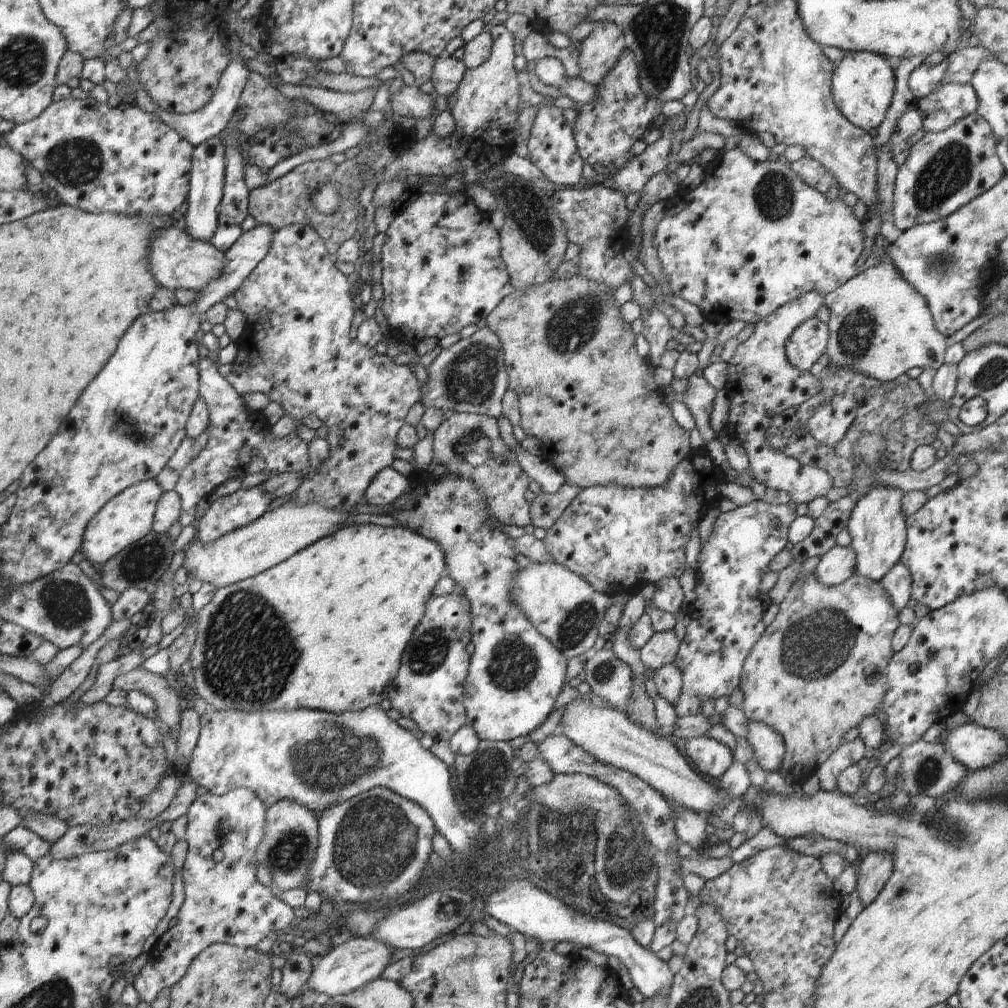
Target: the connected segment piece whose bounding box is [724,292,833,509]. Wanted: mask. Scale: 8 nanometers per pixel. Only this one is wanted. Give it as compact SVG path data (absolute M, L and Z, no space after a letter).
M808 292L758 322L752 336L736 348L734 357L727 363L728 379L724 389L729 400L728 423L734 426L736 440L746 450L755 480L769 489L788 492L790 499L801 509L816 498L826 497L833 488L832 478L820 468L801 464L786 454L772 450L766 442L766 430L774 416L782 414L786 408L806 403L820 391L820 381L815 376L798 370L788 362L785 346L796 328L807 319L816 317L822 305L822 295Z

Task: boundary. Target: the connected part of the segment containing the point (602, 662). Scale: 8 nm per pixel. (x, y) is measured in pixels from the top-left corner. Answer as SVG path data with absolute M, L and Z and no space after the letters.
M611 650L591 651L584 672L592 693L612 707L623 709L630 702L630 694L634 694L632 668L619 660Z

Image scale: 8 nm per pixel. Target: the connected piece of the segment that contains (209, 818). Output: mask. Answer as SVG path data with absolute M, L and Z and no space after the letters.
M236 788L226 795L207 793L194 800L187 813L185 834L188 853L183 865L184 904L178 912L178 924L168 929L152 946L148 953L148 963L134 976L133 985L140 1002L152 1004L157 994L177 984L184 978L188 966L194 958L216 943L225 943L241 948L251 948L264 940L272 932L286 932L295 918L294 905L288 905L272 894L272 891L257 880L256 848L262 844L266 828L268 806L248 788Z

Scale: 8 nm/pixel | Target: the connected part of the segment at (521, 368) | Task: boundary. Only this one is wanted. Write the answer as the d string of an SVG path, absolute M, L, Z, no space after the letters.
M578 275L566 280L547 281L539 286L526 286L518 288L506 296L487 317L487 326L498 336L505 355L506 373L509 375L509 389L516 392L520 401L520 414L522 420L520 427L527 436L533 436L540 441L541 457L551 463L565 476L567 485L580 490L594 486L620 486L622 488L655 488L664 486L670 474L684 458L692 452L690 448L690 433L679 426L672 416L668 406L658 396L658 385L654 379L657 369L648 360L638 355L635 334L632 326L620 318L620 310L614 304L615 290L596 284L594 280L582 278Z

